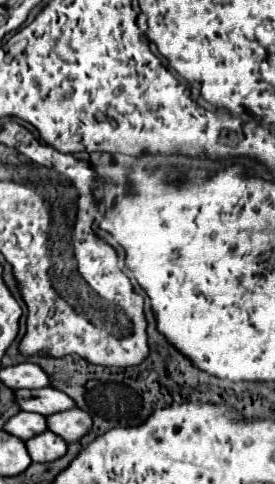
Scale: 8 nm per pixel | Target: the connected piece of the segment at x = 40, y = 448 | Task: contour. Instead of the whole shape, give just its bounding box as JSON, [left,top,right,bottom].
[26,432,68,462]

